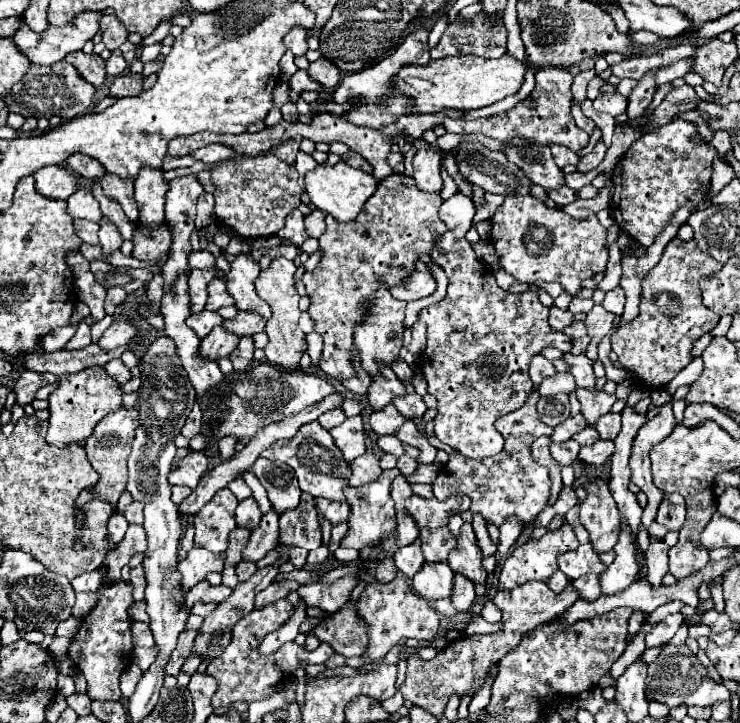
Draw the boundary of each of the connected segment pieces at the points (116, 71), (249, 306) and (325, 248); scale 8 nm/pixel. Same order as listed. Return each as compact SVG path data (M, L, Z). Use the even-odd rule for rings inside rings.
M115 50L115 52L111 54L111 58L105 62L105 72L107 72L109 76L121 76L125 70L127 70L127 62L123 60L121 52Z
M237 254L231 262L231 270L227 274L227 292L235 300L237 310L251 310L261 314L263 318L271 318L271 308L265 300L261 300L253 288L257 274L261 272L259 264L251 258L251 254Z
M391 174L379 182L377 192L369 198L355 220L337 222L333 216L325 216L327 230L319 238L323 258L317 268L313 272L305 272L301 280L311 296L311 306L307 312L315 322L315 332L323 336L319 368L327 376L341 382L355 376L349 362L349 348L353 344L355 326L365 318L367 312L363 300L375 294L381 280L387 286L401 284L407 272L413 270L417 254L429 254L433 238L445 232L445 224L437 216L439 206L441 196L437 192L421 192L415 188L415 180L411 176Z

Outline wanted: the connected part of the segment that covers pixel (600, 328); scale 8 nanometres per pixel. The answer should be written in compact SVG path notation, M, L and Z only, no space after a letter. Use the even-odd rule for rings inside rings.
M595 304L589 312L587 312L587 318L585 318L585 324L587 324L587 336L591 338L591 348L587 348L587 356L595 362L597 360L597 348L593 348L603 336L611 334L611 324L615 320L615 314L607 312L601 304Z

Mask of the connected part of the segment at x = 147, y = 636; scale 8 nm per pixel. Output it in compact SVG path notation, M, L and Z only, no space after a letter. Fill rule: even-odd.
M135 622L131 626L131 632L133 632L133 644L135 646L147 646L147 648L153 646L153 634L151 634L151 630L149 630L147 624Z

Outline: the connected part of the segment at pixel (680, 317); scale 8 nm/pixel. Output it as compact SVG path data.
M673 238L659 264L655 268L651 268L647 272L647 276L643 278L641 284L641 304L639 304L639 316L635 320L631 320L629 324L623 324L619 330L615 330L611 334L611 344L613 344L613 352L617 354L619 362L625 364L625 368L635 374L635 378L639 380L641 386L655 390L655 388L665 388L689 362L691 362L691 348L693 342L697 338L701 338L705 332L713 330L719 322L719 316L713 316L715 312L709 310L703 300L701 300L701 288L699 288L699 280L701 276L711 276L715 272L721 270L721 262L713 260L713 256L709 256L707 252L701 252L697 248L697 244L693 244L693 240L683 242L679 238Z

